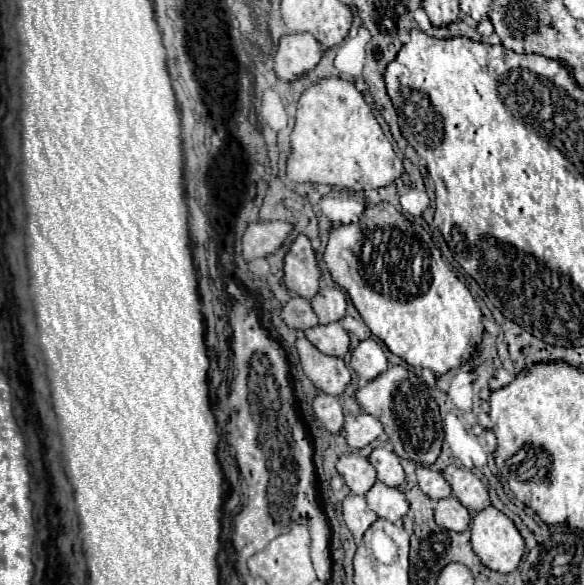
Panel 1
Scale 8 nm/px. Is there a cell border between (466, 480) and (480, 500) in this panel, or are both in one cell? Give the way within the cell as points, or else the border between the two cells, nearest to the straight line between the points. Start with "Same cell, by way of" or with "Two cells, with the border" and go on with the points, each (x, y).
Same cell, by way of (460, 492)

